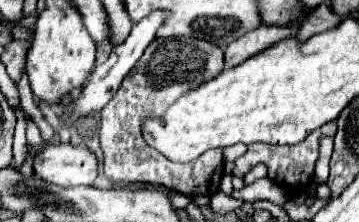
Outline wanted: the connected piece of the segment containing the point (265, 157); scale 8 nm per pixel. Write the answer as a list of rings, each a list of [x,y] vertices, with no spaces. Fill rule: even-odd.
[[[335,121],[329,122],[318,128],[302,144],[294,144],[294,146],[286,146],[286,148],[278,148],[278,146],[266,146],[266,144],[254,143],[248,146],[246,154],[242,158],[238,158],[234,162],[234,168],[232,168],[232,176],[244,176],[252,170],[252,166],[256,164],[266,164],[268,166],[268,178],[280,186],[286,186],[286,188],[296,188],[296,186],[308,186],[312,176],[314,176],[314,166],[316,166],[316,160],[318,160],[318,140],[328,134],[328,136],[334,136],[337,131],[337,125]]]

